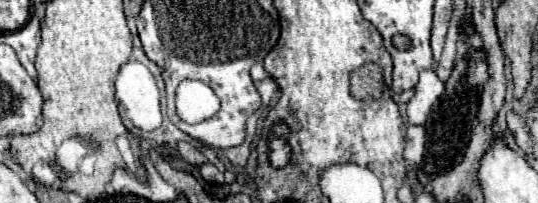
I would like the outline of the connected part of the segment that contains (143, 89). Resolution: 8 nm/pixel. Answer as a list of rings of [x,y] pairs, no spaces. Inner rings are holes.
[[[129,60],[127,64],[123,64],[115,86],[115,100],[125,124],[145,132],[159,128],[159,88],[155,76],[145,64],[137,60]]]

